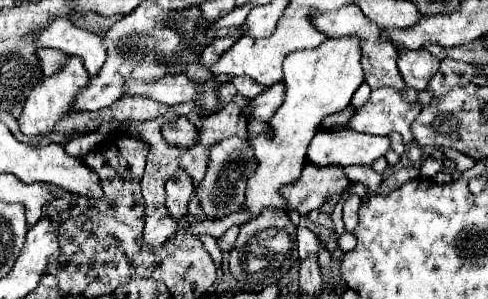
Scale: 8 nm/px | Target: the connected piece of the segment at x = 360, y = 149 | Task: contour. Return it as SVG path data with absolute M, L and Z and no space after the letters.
M351 129L317 131L307 149L307 159L319 167L371 165L375 159L383 157L389 147L389 137L365 135Z

